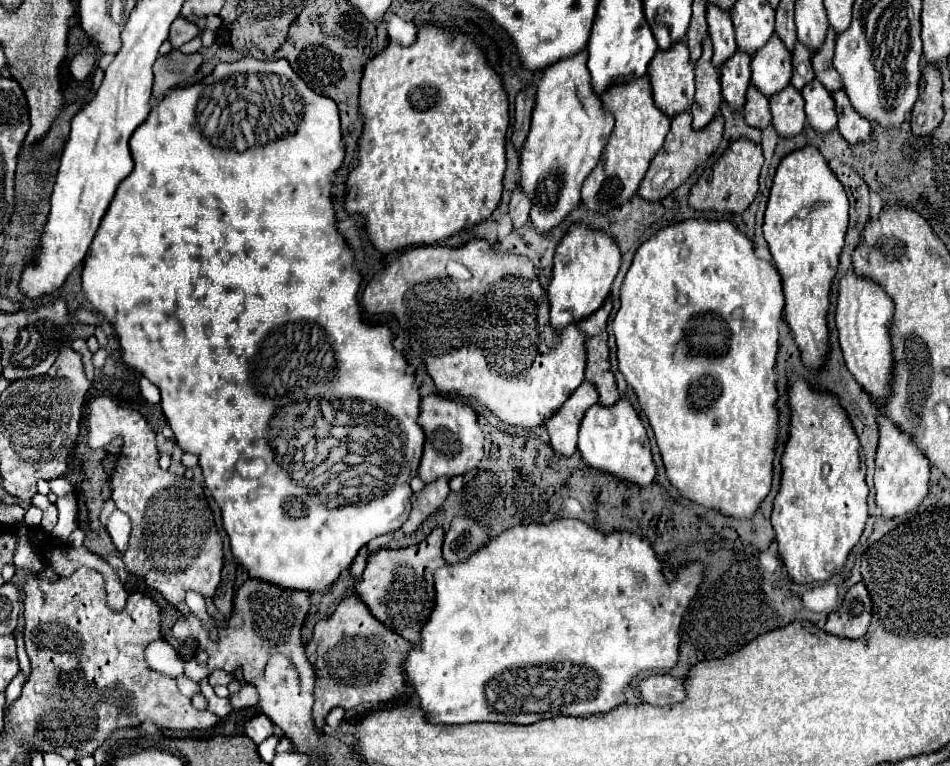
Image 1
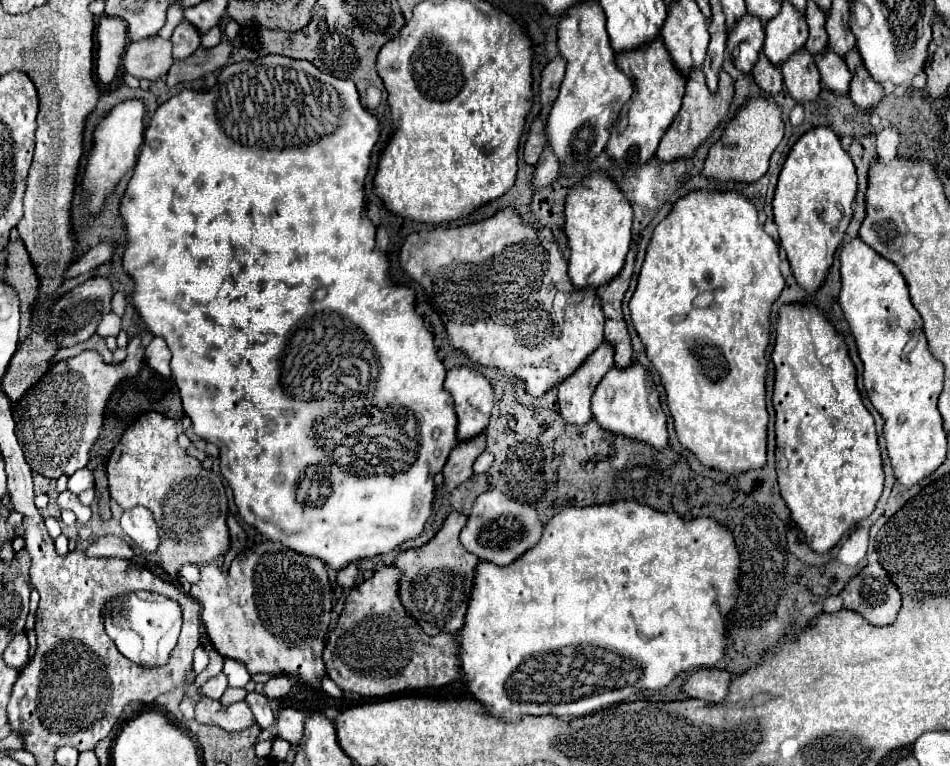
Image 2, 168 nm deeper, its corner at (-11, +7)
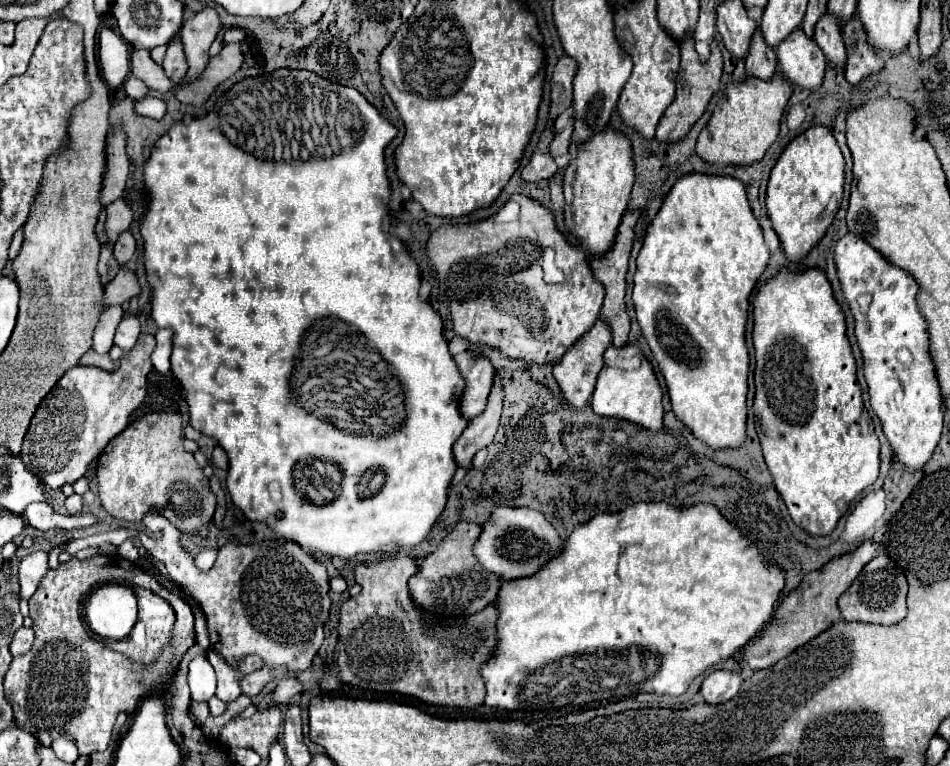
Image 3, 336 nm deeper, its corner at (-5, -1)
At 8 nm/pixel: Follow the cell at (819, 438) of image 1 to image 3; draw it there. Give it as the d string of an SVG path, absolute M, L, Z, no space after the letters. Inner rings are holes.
M799 270L795 274L791 272L779 272L773 280L769 280L765 286L761 286L755 302L753 302L753 316L755 316L755 330L753 330L753 344L755 344L755 402L753 402L753 410L757 412L757 422L759 422L759 440L761 440L761 448L763 448L763 456L767 462L767 468L773 476L773 486L779 492L779 496L783 498L789 516L793 518L793 522L803 528L807 534L819 538L819 536L827 536L835 530L839 518L849 510L849 506L853 504L853 500L857 500L879 476L879 440L873 432L873 424L869 414L863 408L861 402L861 388L857 384L857 376L855 376L855 360L851 354L851 346L849 340L845 336L845 316L839 308L839 304L833 298L833 290L831 284L827 282L825 274L819 270Z

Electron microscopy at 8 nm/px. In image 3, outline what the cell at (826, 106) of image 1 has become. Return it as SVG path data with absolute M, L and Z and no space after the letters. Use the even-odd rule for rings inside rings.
M825 14L817 22L813 40L821 46L821 50L825 52L825 60L833 70L845 68L847 52L845 52L845 44L843 44L843 38L841 38L841 28L839 28L839 24L833 16Z

